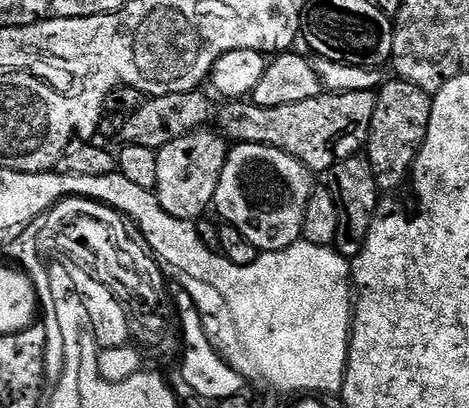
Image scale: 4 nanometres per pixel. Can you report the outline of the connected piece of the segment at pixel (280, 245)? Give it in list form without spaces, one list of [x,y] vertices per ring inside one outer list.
[[[233,143],[228,149],[228,157],[224,159],[222,172],[216,187],[214,212],[221,217],[223,223],[234,226],[240,233],[246,234],[250,242],[260,252],[277,252],[286,250],[291,244],[300,244],[304,231],[302,222],[306,218],[306,206],[314,191],[313,173],[309,172],[302,162],[298,162],[290,154],[265,144]]]

